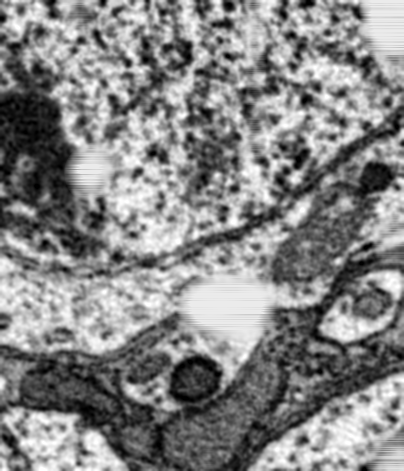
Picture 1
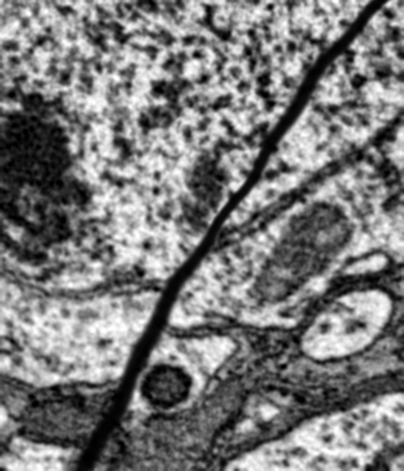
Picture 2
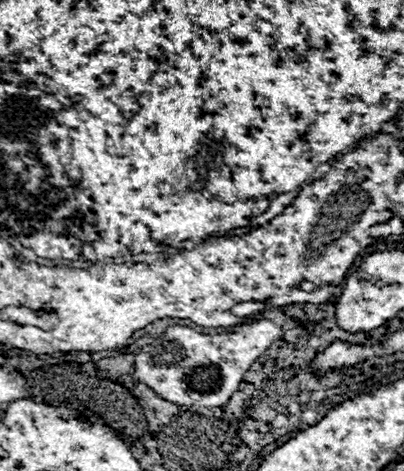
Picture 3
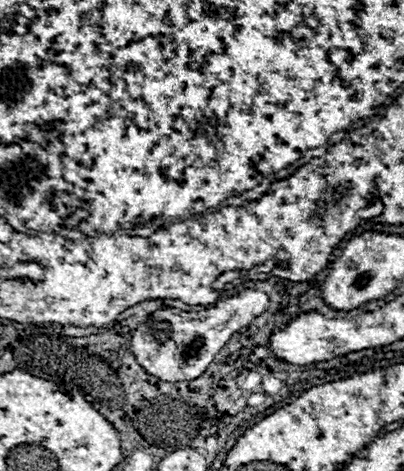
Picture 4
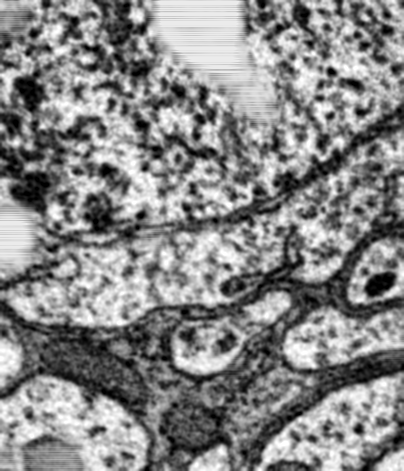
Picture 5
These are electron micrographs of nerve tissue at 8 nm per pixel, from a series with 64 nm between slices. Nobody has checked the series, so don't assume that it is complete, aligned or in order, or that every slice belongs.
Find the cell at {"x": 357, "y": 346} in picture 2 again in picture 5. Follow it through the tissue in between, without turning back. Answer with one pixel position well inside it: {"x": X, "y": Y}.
{"x": 387, "y": 269}

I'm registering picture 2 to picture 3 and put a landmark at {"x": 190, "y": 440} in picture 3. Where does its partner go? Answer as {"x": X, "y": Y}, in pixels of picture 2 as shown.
{"x": 158, "y": 448}

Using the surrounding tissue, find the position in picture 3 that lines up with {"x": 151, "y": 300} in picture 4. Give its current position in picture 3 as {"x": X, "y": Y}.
{"x": 162, "y": 322}

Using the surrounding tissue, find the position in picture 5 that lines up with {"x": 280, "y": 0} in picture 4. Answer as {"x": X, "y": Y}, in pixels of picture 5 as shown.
{"x": 301, "y": 2}

